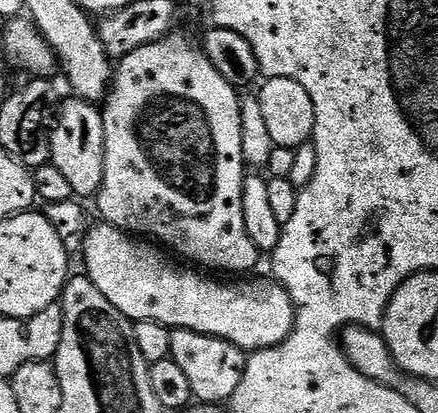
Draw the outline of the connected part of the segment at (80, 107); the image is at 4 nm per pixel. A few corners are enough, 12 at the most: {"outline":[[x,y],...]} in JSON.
{"outline":[[69,98],[50,130],[50,163],[74,196],[104,182],[97,103]]}

